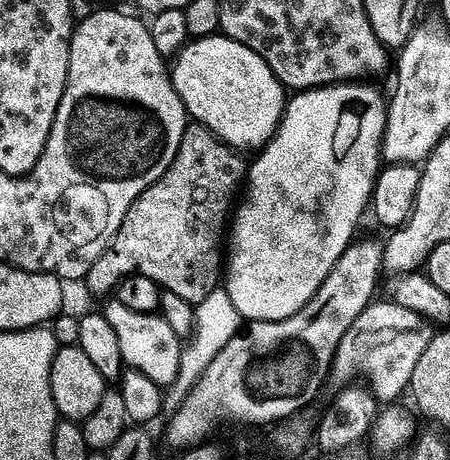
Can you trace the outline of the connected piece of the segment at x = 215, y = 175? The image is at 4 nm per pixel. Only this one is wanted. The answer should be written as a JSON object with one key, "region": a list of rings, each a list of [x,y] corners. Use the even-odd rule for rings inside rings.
{"region":[[[203,124],[188,125],[187,135],[167,174],[133,202],[124,217],[123,226],[114,235],[113,254],[120,263],[123,261],[136,266],[134,269],[140,275],[152,278],[160,288],[176,293],[182,300],[192,304],[203,302],[221,286],[221,271],[225,266],[223,229],[228,229],[227,213],[235,202],[235,193],[242,182],[244,185],[249,174],[249,162],[243,159],[244,155],[219,138],[211,142],[215,134],[207,138],[212,131],[203,134],[206,128]]]}

